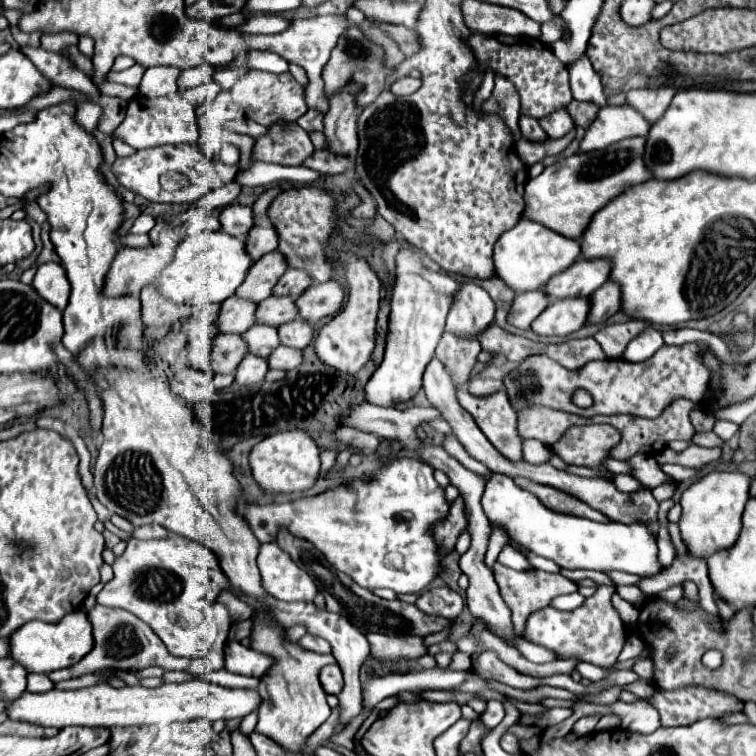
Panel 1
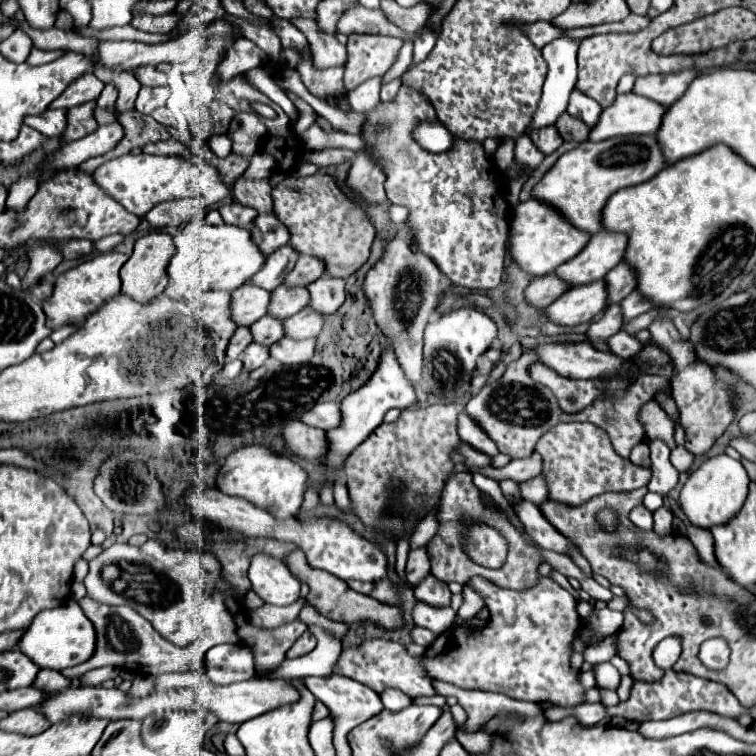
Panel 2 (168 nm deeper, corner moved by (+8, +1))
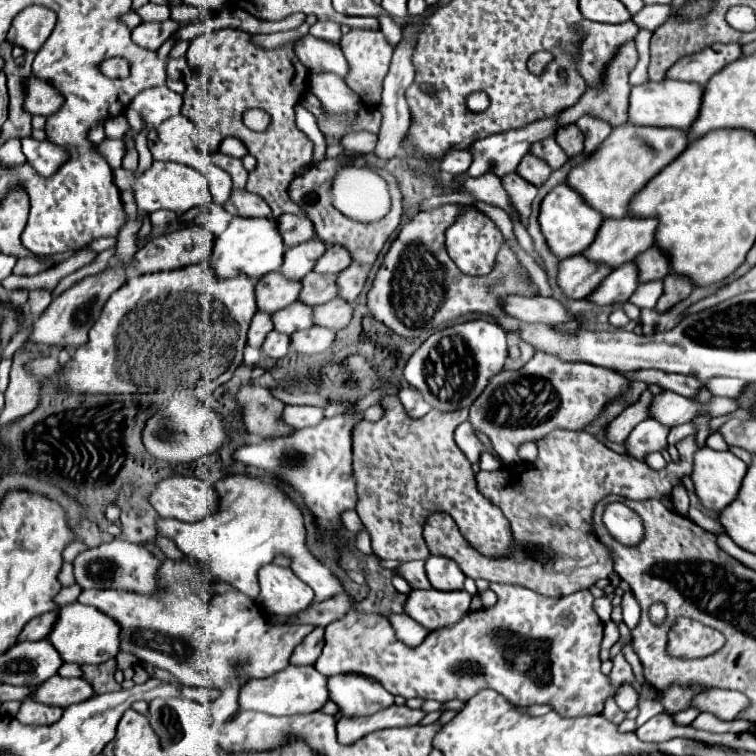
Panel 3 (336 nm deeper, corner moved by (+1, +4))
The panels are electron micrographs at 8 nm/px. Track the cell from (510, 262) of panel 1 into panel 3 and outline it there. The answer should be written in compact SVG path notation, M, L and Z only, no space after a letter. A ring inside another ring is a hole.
M565 183L551 189L541 201L541 209L539 209L541 233L545 237L545 243L547 243L549 251L559 261L583 253L593 243L593 239L595 239L595 235L597 235L597 231L601 227L601 221L603 221L601 213L597 213L593 207L585 205L581 195L577 191L573 191L573 189L567 189Z

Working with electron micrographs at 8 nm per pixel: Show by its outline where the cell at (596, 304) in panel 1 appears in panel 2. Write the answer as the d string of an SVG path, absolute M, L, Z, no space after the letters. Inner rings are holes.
M620 262L614 270L608 272L606 276L606 286L608 286L608 304L618 304L622 302L634 288L636 288L636 272L628 262Z

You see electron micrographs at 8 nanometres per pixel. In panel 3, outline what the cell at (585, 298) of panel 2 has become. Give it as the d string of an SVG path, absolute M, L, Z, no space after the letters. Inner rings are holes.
M631 261L629 265L621 265L621 269L613 269L609 277L605 277L587 297L587 301L591 301L593 305L615 305L627 301L637 285L637 267Z

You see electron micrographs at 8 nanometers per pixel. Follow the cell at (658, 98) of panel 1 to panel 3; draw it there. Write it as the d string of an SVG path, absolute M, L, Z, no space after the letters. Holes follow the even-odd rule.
M713 43L705 47L701 53L693 53L677 61L665 75L665 79L673 81L687 81L705 85L711 75L721 71L725 65L729 65L733 59L741 57L741 47L737 43Z

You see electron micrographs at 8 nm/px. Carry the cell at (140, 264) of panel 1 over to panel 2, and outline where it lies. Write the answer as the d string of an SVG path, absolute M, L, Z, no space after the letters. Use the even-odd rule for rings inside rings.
M104 252L96 254L92 260L82 262L80 266L60 274L54 282L52 294L42 300L42 310L46 314L46 326L50 330L56 330L66 324L82 324L98 306L102 306L106 300L120 294L120 268L128 260L126 254L120 252Z

